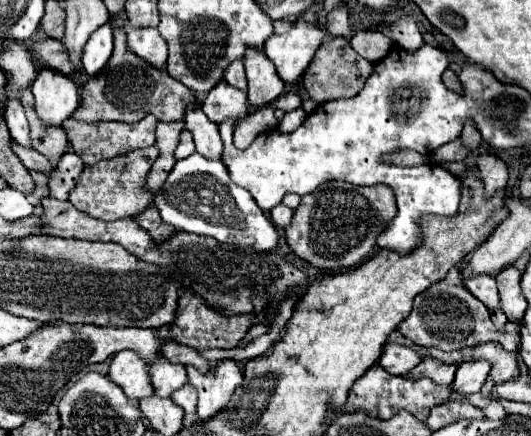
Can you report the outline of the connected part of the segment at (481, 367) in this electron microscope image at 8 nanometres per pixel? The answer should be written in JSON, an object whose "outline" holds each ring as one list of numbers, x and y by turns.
{"outline":[[470,361,470,363,462,363,456,371,456,377,454,377,454,383,452,383,452,389,462,395,462,397,468,397,476,391,480,391,480,387,484,385,486,377,488,377,488,371,490,371,490,363,486,361]]}

